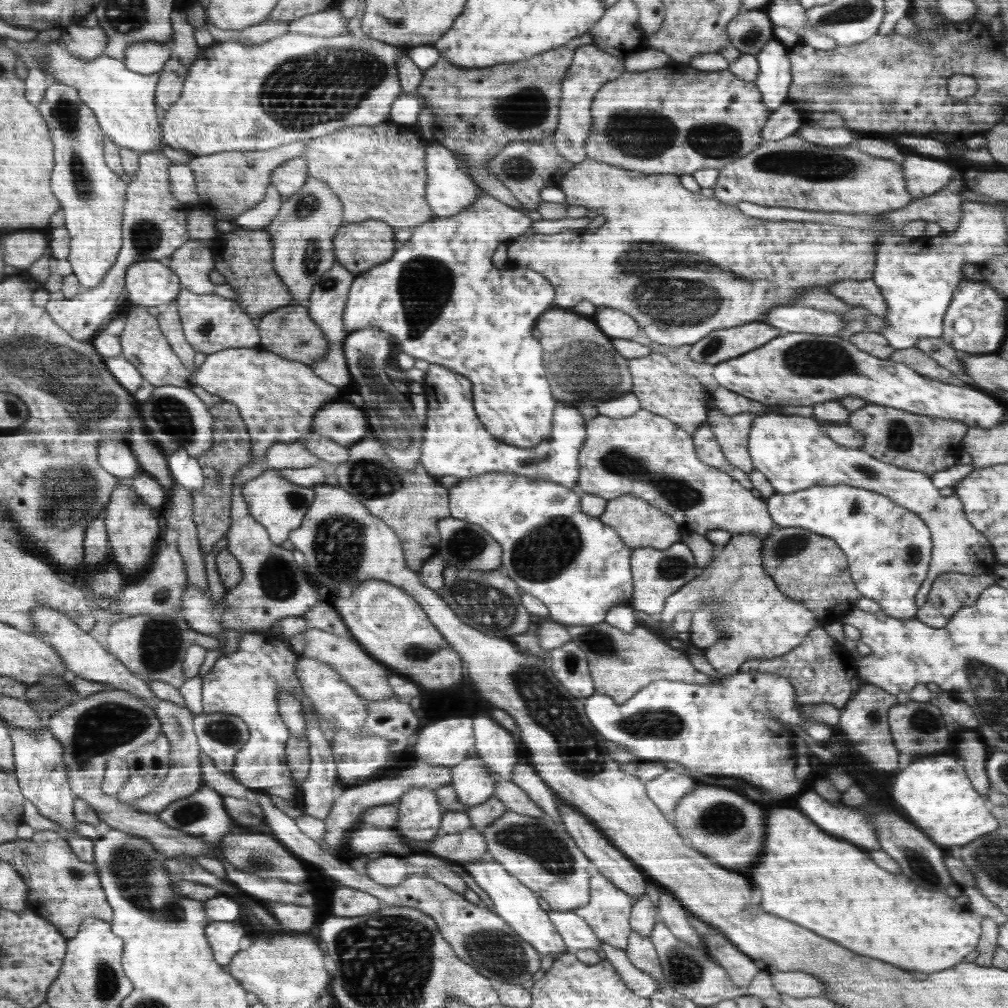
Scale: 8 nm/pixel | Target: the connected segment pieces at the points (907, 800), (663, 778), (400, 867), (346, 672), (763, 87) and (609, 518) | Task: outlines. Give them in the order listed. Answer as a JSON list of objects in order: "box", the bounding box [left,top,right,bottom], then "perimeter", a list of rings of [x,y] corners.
[{"box":[890,756,999,852],"perimeter":[[[957,756],[916,757],[908,768],[896,774],[890,798],[905,818],[922,830],[928,830],[926,833],[932,834],[932,840],[940,848],[951,852],[999,827],[997,818],[991,813],[992,805],[972,786]]]},{"box":[646,769,695,817],"perimeter":[[[668,769],[646,783],[647,794],[652,802],[669,817],[677,807],[678,801],[686,796],[695,785],[692,776]]]},{"box":[365,854,414,885],"perimeter":[[[386,854],[371,857],[371,861],[366,863],[365,868],[366,875],[374,882],[385,885],[396,885],[414,871],[401,856]]]},{"box":[301,629,394,700],"perimeter":[[[307,629],[305,632],[308,642],[301,656],[318,659],[329,664],[358,694],[358,697],[370,700],[384,700],[394,697],[388,677],[391,675],[388,668],[377,662],[356,641],[340,638],[340,635],[320,629]]]},{"box":[754,36,792,111],"perimeter":[[[774,36],[762,52],[755,56],[759,62],[759,73],[754,82],[762,92],[763,103],[769,111],[775,111],[789,99],[788,91],[792,80],[789,51]]]},{"box":[599,496,685,550],"perimeter":[[[626,496],[608,500],[605,511],[599,516],[604,522],[615,527],[623,541],[633,548],[655,548],[658,550],[667,549],[669,546],[680,542],[685,535],[682,527],[659,507],[652,506],[642,498]]]}]

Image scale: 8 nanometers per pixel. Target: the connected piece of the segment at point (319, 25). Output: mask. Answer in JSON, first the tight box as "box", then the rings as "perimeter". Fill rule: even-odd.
{"box":[288,6,348,37],"perimeter":[[[340,6],[334,9],[324,9],[322,13],[310,14],[296,22],[288,23],[288,30],[298,34],[330,37],[338,34],[348,34],[347,19],[344,18]]]}

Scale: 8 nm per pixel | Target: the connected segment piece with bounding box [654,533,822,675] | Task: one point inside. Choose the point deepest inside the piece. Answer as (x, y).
(757, 621)

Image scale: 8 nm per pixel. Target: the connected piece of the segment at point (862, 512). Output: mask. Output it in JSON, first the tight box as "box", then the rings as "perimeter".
{"box":[766,485,932,618],"perimeter":[[[848,485],[811,486],[791,494],[775,493],[766,503],[774,519],[774,530],[800,527],[835,539],[847,555],[847,561],[852,568],[851,577],[864,597],[874,599],[881,606],[881,610],[892,618],[916,618],[916,596],[927,578],[932,541],[930,529],[915,512],[900,506],[886,495],[865,490],[864,487]]]}

